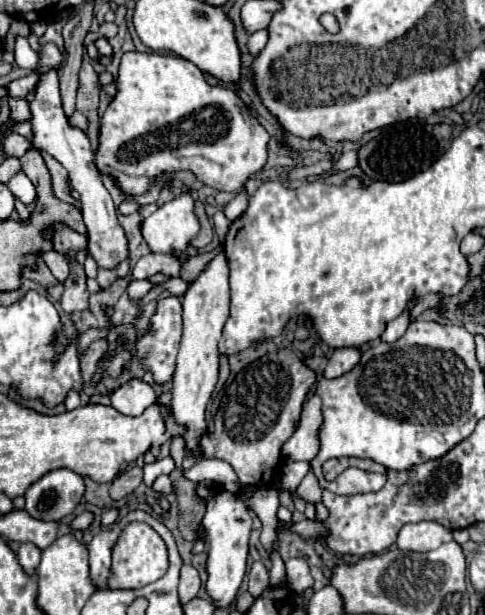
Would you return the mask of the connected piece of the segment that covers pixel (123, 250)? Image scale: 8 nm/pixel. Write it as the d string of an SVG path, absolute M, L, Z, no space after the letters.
M49 71L39 79L39 89L35 99L31 101L31 119L33 119L33 135L35 135L35 149L51 153L67 171L73 189L81 195L81 213L83 221L89 231L89 253L95 257L97 265L103 269L113 269L117 267L127 255L129 255L129 241L127 235L117 221L117 211L113 205L113 199L109 191L103 185L101 173L93 161L91 153L91 143L87 135L75 127L69 125L65 119L65 113L61 111L61 95L59 95L59 83L57 83L57 71Z

